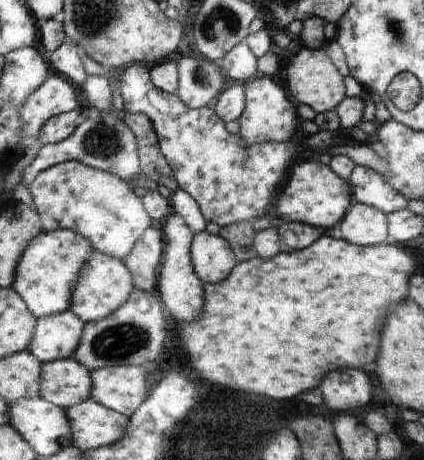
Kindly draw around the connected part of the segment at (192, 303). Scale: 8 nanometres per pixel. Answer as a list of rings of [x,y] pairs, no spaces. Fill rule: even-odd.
[[[174,212],[161,224],[165,234],[165,260],[161,268],[162,300],[173,317],[181,322],[197,320],[205,310],[206,284],[197,274],[196,264],[192,255],[192,248],[196,240],[196,232],[189,226],[184,216]]]

